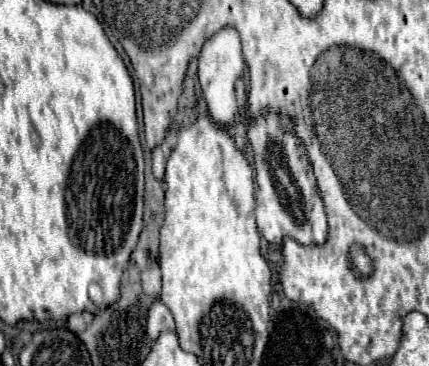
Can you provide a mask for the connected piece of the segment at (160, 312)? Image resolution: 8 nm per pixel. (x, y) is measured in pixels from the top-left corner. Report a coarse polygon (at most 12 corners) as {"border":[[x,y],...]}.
{"border":[[156,299],[148,311],[146,333],[154,341],[174,329],[170,309]]}

